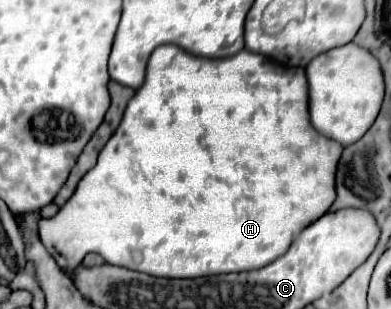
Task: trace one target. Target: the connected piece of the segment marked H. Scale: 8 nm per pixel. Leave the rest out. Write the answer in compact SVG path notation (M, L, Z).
M160 46L152 52L148 60L146 80L128 102L118 130L112 134L112 138L98 156L98 164L80 180L76 192L54 218L40 220L40 240L50 256L56 260L56 264L65 272L72 272L76 266L80 266L82 258L88 252L100 254L108 264L132 268L136 272L148 272L150 276L160 278L198 278L256 270L280 258L292 244L292 240L296 240L296 236L308 224L312 224L330 210L332 202L336 200L336 164L342 156L342 150L344 148L340 148L336 140L320 136L320 132L310 126L308 80L304 76L304 68L288 68L278 64L276 60L246 50L230 58L200 58L184 52L178 46Z

